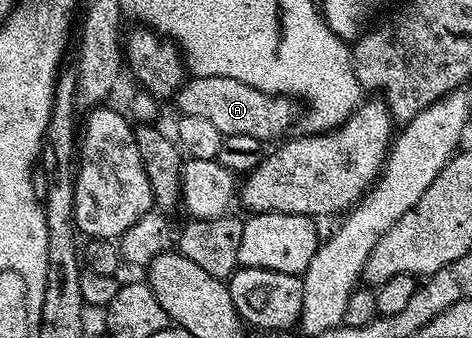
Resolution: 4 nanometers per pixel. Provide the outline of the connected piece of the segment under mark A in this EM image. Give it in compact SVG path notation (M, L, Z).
M192 76L185 79L175 94L174 105L180 116L202 118L220 131L222 135L250 134L254 138L271 142L287 137L296 120L296 108L291 99L269 96L268 93L256 91L234 78L217 76Z

